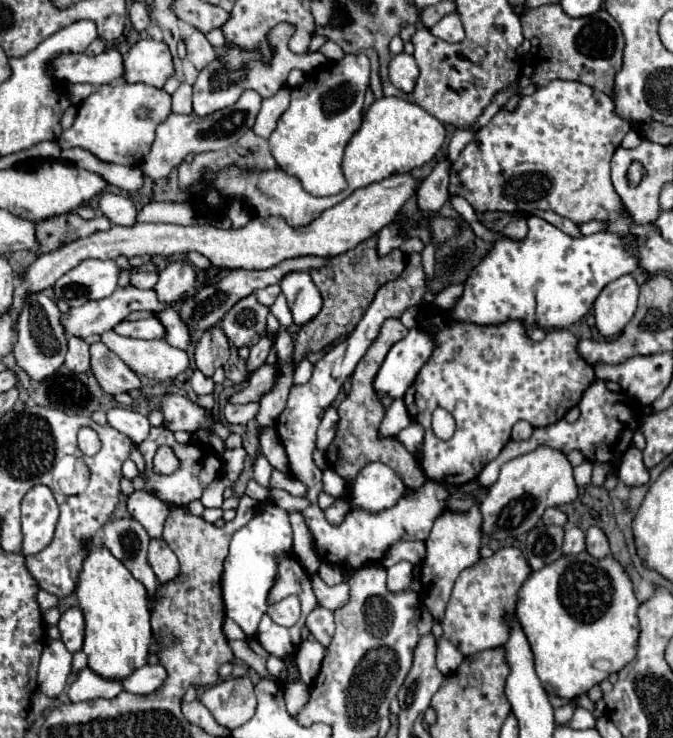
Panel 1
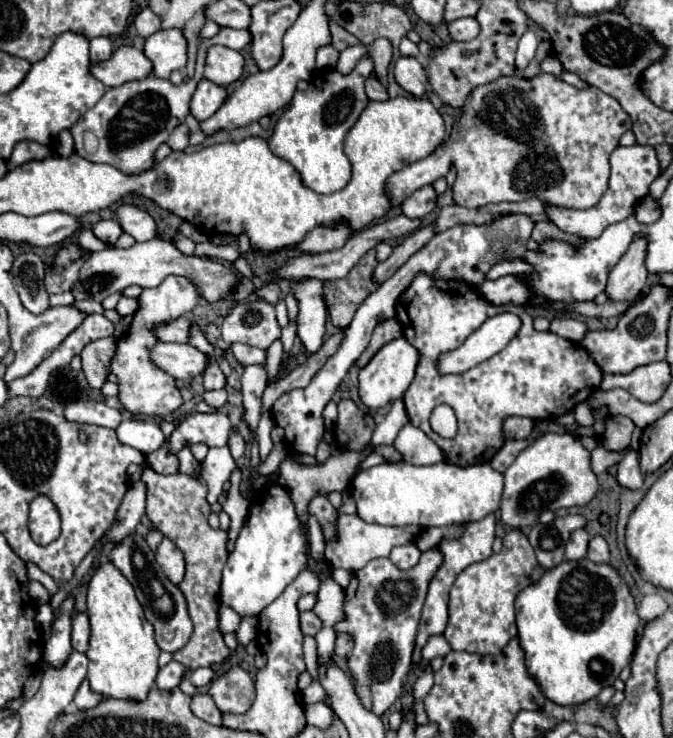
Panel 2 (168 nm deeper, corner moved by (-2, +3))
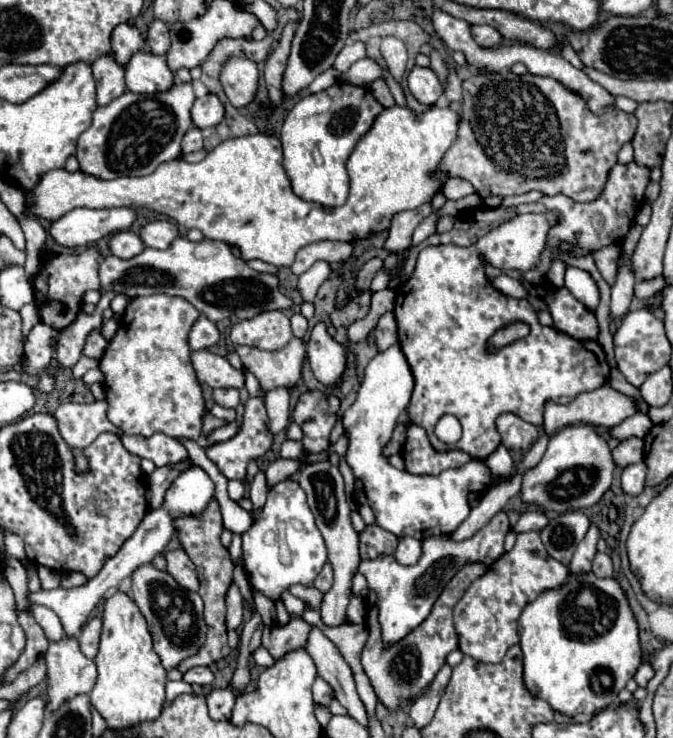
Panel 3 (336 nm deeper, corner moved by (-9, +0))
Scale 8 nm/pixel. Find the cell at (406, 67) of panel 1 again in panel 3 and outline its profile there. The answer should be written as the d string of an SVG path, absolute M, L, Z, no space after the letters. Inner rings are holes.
M415 66L409 74L409 90L411 94L425 106L435 106L439 96L443 94L443 86L431 68Z

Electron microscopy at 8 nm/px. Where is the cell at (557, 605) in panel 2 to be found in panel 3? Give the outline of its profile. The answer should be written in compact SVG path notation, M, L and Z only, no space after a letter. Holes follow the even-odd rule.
M571 574L569 580L553 590L543 592L519 616L519 636L523 650L523 682L525 688L549 702L549 706L565 716L593 714L617 700L617 694L635 676L643 652L639 644L637 620L627 604L627 598L615 578L595 578L595 574ZM597 672L607 672L613 678L611 688L603 688Z

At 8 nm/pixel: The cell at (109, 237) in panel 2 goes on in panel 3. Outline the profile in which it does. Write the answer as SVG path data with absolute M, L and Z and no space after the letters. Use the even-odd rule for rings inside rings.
M123 230L123 232L117 232L117 234L111 238L109 250L111 250L117 258L121 258L121 260L129 260L129 258L141 254L141 252L145 250L145 244L143 244L143 240L141 240L135 232Z

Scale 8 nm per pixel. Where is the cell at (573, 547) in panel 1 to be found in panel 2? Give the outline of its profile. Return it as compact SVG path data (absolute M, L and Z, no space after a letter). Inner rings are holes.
M576 529L572 535L570 535L570 541L566 543L566 559L582 559L588 551L588 541L590 541L590 535L586 533L586 529Z

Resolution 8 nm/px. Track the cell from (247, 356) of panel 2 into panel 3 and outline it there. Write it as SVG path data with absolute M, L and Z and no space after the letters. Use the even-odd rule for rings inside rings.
M293 338L285 348L267 352L255 346L237 346L243 368L255 374L261 388L265 392L273 388L293 388L301 380L303 362L307 356L305 342L301 338Z

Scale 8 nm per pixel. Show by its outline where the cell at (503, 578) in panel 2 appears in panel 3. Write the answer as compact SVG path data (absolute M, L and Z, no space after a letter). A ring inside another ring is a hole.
M539 532L517 534L511 552L493 562L487 572L477 578L453 610L455 630L459 634L459 650L477 662L501 662L505 652L519 642L517 620L523 608L541 592L561 586L569 578L569 566L551 558L539 538Z

